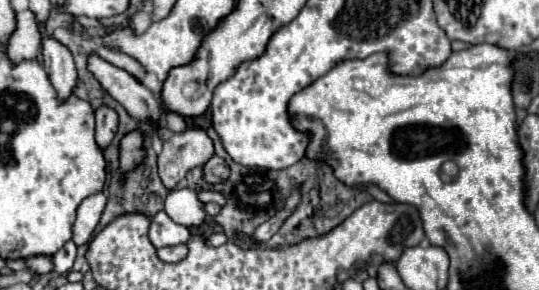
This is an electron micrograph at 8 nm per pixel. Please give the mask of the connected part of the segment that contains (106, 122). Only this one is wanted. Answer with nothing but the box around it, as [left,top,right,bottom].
[96,106,118,148]

